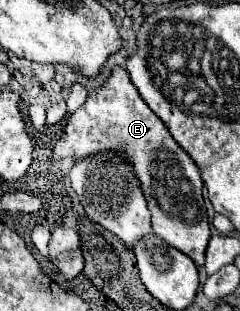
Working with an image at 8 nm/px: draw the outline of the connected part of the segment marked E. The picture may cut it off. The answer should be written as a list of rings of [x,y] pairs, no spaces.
[[[114,66],[108,80],[90,92],[82,108],[66,118],[58,140],[48,140],[34,154],[36,172],[46,180],[48,190],[72,190],[72,166],[86,162],[88,154],[116,150],[130,164],[148,208],[156,208],[156,216],[168,220],[172,244],[186,244],[186,254],[198,264],[204,264],[204,250],[210,240],[206,206],[202,198],[202,176],[194,160],[174,142],[164,122],[148,108],[124,68]]]

